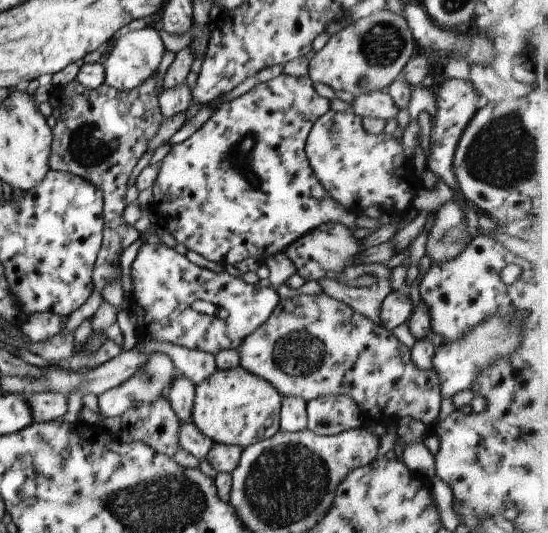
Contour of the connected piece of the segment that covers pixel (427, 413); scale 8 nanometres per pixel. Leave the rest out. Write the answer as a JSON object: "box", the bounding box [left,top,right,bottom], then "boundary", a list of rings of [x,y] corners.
{"box":[238,294,443,427],"boundary":[[[329,294],[299,295],[293,298],[281,297],[278,306],[272,312],[272,316],[266,320],[266,324],[262,324],[258,330],[251,332],[250,336],[247,336],[246,340],[242,342],[242,346],[238,348],[238,352],[240,354],[240,366],[244,370],[267,380],[283,397],[300,397],[302,400],[310,402],[315,398],[323,396],[350,396],[358,404],[358,408],[360,408],[360,412],[366,423],[372,422],[374,425],[384,425],[385,427],[388,424],[396,423],[399,419],[404,418],[404,416],[410,416],[414,420],[421,420],[426,426],[430,423],[435,425],[438,421],[443,397],[440,390],[440,380],[438,380],[438,374],[436,374],[434,368],[418,370],[416,364],[412,362],[411,350],[398,340],[395,332],[386,330],[382,325],[374,324],[372,320],[368,320],[363,314],[354,312],[350,308],[350,305],[336,300]]]}

